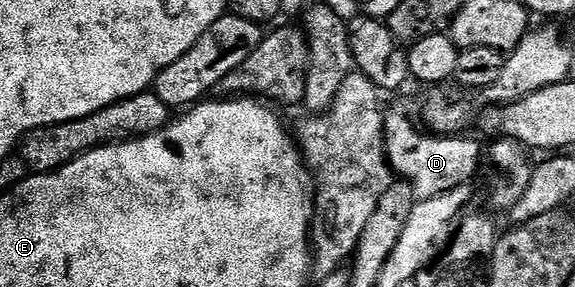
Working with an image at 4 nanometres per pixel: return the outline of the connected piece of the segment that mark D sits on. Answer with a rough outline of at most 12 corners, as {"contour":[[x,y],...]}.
{"contour":[[385,118],[388,166],[416,199],[470,180],[479,146]]}

